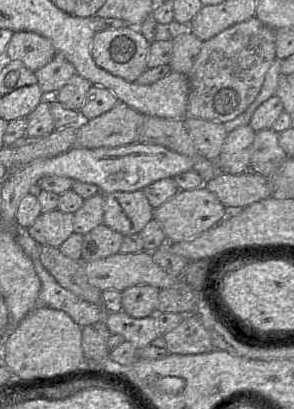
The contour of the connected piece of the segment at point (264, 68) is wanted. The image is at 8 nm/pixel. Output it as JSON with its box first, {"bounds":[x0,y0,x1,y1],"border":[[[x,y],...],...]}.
{"bounds":[187,17,276,123],"border":[[[256,17],[237,23],[203,42],[188,74],[187,116],[225,123],[243,113],[254,101],[276,59],[275,30]]]}

